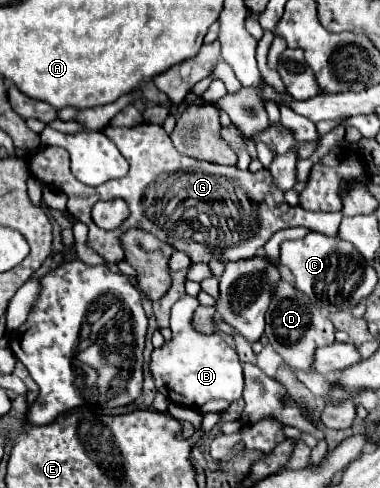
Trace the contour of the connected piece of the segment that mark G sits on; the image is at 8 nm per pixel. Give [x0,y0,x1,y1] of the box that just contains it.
[27,123,343,263]

